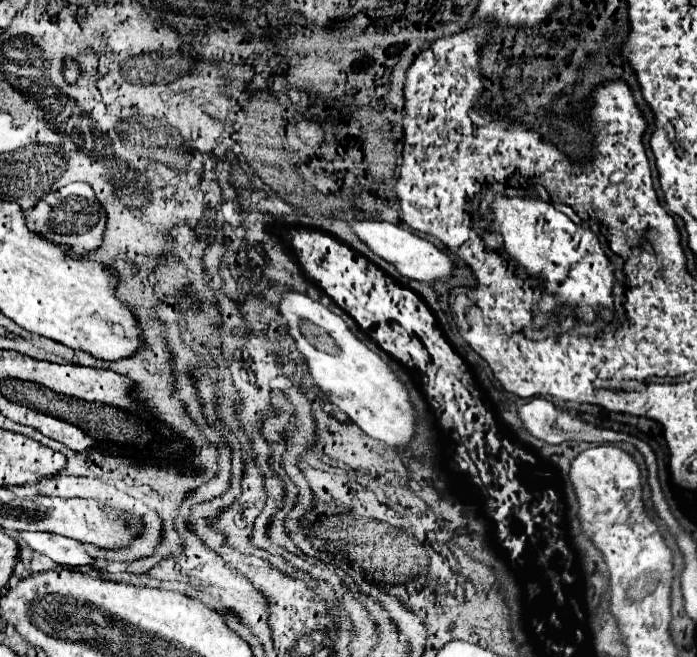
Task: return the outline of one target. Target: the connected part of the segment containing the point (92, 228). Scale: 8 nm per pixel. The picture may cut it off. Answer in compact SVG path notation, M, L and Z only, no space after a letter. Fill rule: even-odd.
M85 182L69 184L47 194L27 216L27 224L37 232L37 236L45 236L45 240L53 240L53 244L69 244L73 256L85 256L85 252L91 252L101 244L105 220L105 210L97 202L91 186Z

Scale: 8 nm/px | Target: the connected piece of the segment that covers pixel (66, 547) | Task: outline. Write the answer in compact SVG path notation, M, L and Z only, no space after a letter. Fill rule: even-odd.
M17 532L17 536L25 540L33 550L49 556L57 564L81 566L91 564L93 560L93 556L85 550L83 544L69 540L65 536L57 536L51 532Z

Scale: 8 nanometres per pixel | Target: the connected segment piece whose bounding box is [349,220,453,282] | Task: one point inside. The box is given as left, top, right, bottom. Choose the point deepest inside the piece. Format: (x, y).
(414, 257)

